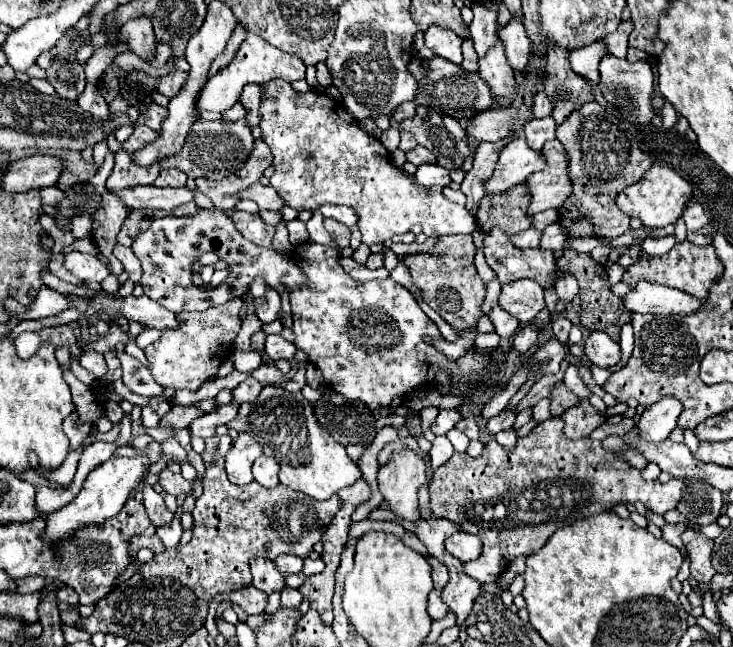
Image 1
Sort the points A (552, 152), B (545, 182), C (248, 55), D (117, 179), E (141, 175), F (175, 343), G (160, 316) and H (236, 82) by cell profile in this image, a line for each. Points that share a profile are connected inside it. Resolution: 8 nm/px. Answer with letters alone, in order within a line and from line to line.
A B
C H
D E
F
G

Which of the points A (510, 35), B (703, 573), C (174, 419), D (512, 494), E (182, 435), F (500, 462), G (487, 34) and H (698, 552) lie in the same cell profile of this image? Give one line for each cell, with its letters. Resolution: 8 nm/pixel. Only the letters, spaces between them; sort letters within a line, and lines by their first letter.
A
B H
C
D F
E
G

